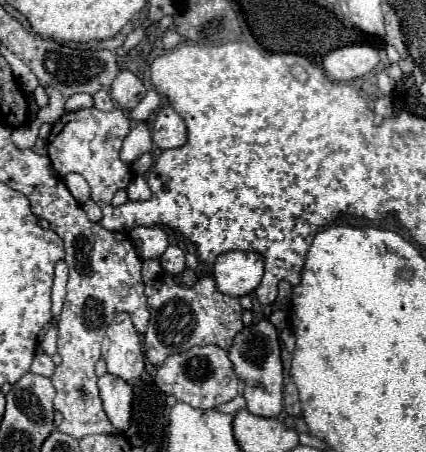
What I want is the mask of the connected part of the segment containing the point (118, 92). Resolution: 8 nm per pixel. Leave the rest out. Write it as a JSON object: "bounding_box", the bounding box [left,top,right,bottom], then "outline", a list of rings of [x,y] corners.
{"bounding_box":[111,70,145,110],"outline":[[[121,70],[111,84],[111,96],[123,110],[133,110],[145,98],[145,92],[141,78],[129,70]]]}

